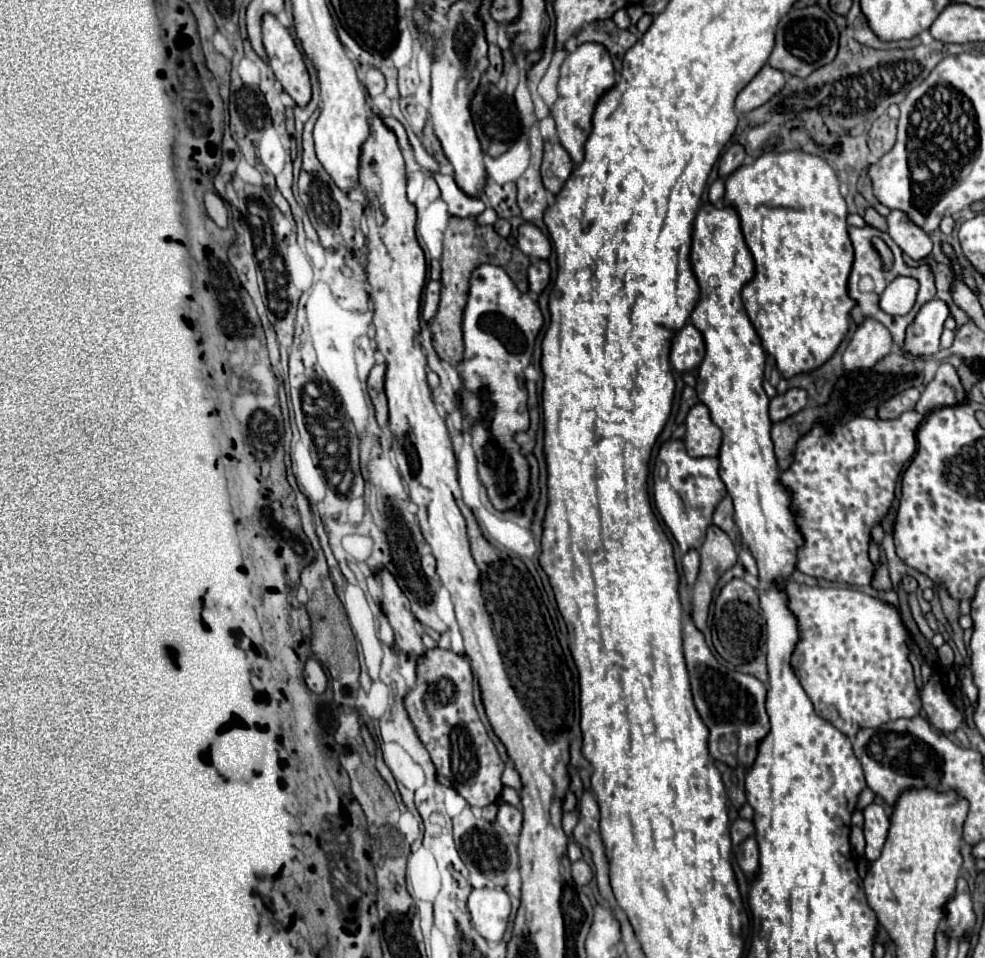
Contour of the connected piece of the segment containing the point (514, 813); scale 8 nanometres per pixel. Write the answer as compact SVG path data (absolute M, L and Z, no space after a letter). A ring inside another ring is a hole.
M502 800L498 802L498 816L496 822L510 834L510 836L518 836L520 826L522 826L522 812L516 806L504 804Z

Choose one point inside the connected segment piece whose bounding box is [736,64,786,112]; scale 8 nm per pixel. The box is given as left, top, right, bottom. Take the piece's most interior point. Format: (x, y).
(768, 81)

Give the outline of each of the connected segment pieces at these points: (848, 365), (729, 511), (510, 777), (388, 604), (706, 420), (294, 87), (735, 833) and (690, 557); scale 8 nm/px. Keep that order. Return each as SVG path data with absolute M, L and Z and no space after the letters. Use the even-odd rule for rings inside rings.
M864 320L854 332L844 352L844 368L846 370L872 368L890 352L892 352L890 332L876 320Z
M728 494L722 498L722 502L718 504L718 508L714 512L714 524L728 534L734 528L734 508L732 508L732 498Z
M508 762L508 764L506 764L506 770L504 770L504 774L502 774L502 784L504 784L504 786L510 786L510 788L516 788L516 790L520 790L520 788L522 788L520 776L518 776L518 772L514 770L512 762Z
M386 568L380 570L380 580L382 580L382 610L388 616L390 626L394 630L396 646L406 654L414 654L416 658L422 656L426 650L420 640L422 628L410 610L408 598L404 596L398 582Z
M696 404L690 408L686 416L686 452L690 456L718 456L722 432L710 420L710 412L704 404Z
M264 16L262 38L276 80L296 106L304 108L310 102L310 76L294 38L274 16Z
M734 820L732 826L730 826L730 836L732 836L732 844L738 846L740 842L744 842L746 838L754 836L754 824L750 820Z
M688 552L688 554L684 554L684 558L682 558L682 572L684 572L684 576L686 576L688 588L694 586L696 576L698 576L698 570L700 570L698 552Z

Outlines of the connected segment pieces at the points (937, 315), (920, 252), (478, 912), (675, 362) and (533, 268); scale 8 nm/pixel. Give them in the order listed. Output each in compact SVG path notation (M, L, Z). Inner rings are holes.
M932 298L926 302L916 320L908 326L904 352L910 352L914 356L920 354L934 354L940 348L940 334L944 330L944 322L950 316L950 308L944 300Z
M892 210L888 214L888 234L914 260L924 260L932 252L930 234L914 224L904 210Z
M502 888L472 890L468 898L472 924L488 942L500 942L510 916L510 898Z
M688 322L672 338L670 364L678 372L686 372L686 370L698 368L698 364L700 364L702 358L704 358L704 338L702 338L700 330Z
M532 260L528 268L529 290L541 294L550 283L550 266L544 260Z

